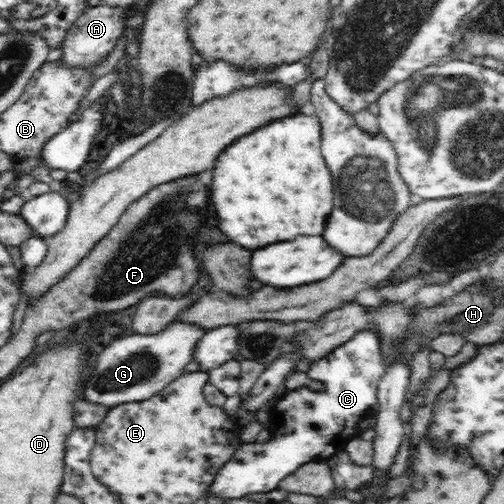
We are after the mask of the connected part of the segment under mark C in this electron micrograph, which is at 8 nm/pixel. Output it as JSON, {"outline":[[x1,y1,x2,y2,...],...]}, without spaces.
{"outline":[[360,330,348,342,337,346,324,358,312,362,307,375,314,382,322,382,324,390,314,390,301,386,293,391,282,391,282,400,272,406,270,418,274,418,274,438,265,443,242,443,234,451,232,460,223,464,214,475,208,487,208,496,244,499,248,494,268,492,277,488,278,483,303,464,314,461,326,462,328,458,343,450,351,437,352,428,358,420,377,404,377,390,380,379,387,368,386,359,381,355,379,336,371,330]]}

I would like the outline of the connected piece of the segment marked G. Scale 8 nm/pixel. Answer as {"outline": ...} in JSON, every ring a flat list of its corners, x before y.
{"outline":[[176,319,157,333,124,335,102,347,90,382,86,382,85,398,78,400,74,424,78,427,96,427,112,407,145,401,165,390,170,382,183,374,186,364,192,362,194,346,198,345,207,331,194,322]]}

